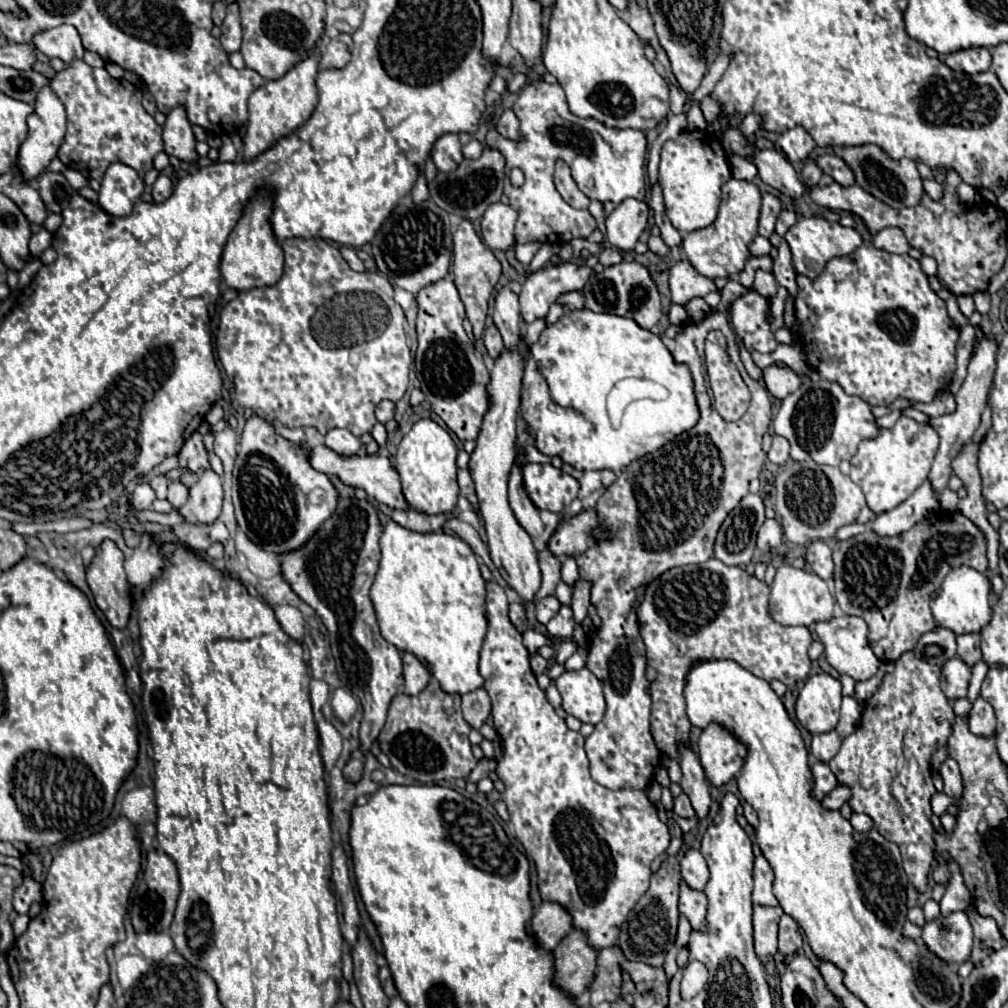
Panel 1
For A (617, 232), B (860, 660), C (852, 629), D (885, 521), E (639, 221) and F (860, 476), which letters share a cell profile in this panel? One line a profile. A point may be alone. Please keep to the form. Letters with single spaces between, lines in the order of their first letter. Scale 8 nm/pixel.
A E
B C
D
F

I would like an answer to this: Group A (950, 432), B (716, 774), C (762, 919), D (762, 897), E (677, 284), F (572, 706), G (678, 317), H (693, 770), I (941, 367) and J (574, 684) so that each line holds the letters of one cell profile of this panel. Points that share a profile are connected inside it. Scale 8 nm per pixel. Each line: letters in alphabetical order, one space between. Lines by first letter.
A
B
C
D
E
F J
G
H
I

